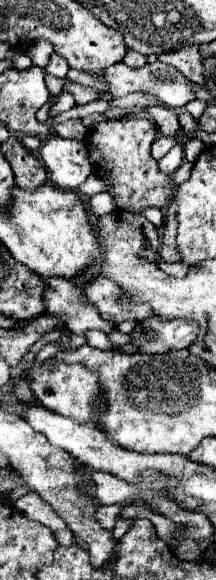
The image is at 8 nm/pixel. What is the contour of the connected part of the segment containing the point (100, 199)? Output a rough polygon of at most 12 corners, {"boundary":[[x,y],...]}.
{"boundary":[[109,193],[89,197],[87,209],[93,215],[115,211]]}

